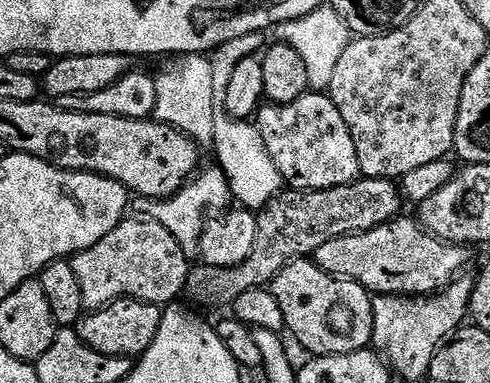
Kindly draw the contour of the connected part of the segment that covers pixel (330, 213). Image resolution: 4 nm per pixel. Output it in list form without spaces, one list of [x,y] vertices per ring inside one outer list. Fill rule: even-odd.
[[[360,177],[349,185],[341,185],[333,189],[320,191],[293,191],[284,189],[273,196],[262,211],[257,215],[257,241],[253,241],[253,253],[241,265],[236,267],[209,267],[206,265],[192,266],[187,272],[186,298],[191,298],[199,307],[208,307],[211,311],[219,311],[222,307],[234,308],[237,297],[241,293],[249,293],[249,289],[258,287],[270,288],[271,282],[295,259],[305,259],[314,256],[325,241],[333,241],[342,235],[356,235],[365,233],[374,227],[390,223],[405,207],[405,200],[401,194],[398,182],[389,179],[368,179]]]

